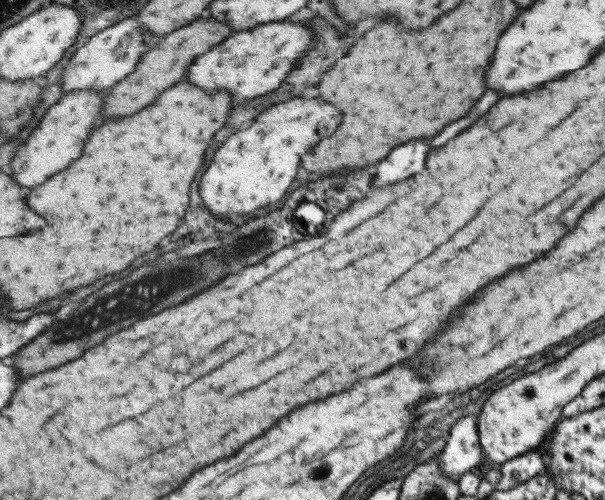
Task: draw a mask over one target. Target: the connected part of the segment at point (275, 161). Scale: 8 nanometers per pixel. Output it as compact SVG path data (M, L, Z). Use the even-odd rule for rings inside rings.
M290 98L257 114L246 130L228 136L212 154L212 164L204 170L198 186L208 212L218 218L250 218L258 213L259 208L282 199L296 176L300 156L318 144L318 140L330 136L338 124L338 108L318 98Z

